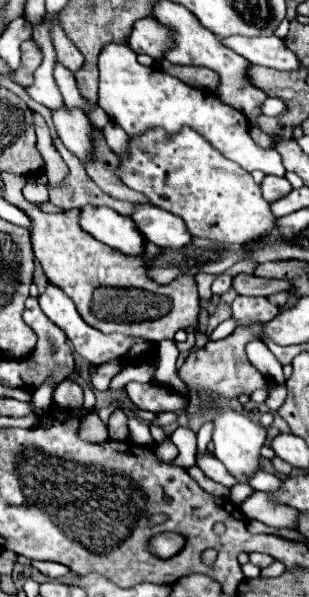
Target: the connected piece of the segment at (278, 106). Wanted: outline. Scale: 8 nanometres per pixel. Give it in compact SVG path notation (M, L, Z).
M270 97L270 101L262 105L261 111L265 115L275 117L285 113L287 111L287 106L284 101L280 101L280 99L272 99L272 97Z

